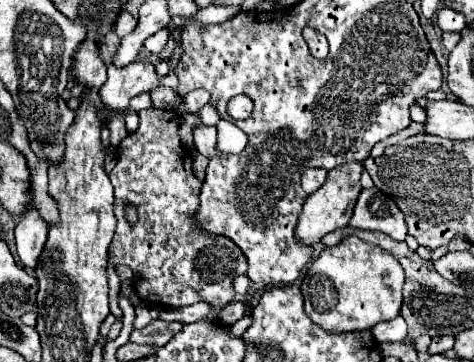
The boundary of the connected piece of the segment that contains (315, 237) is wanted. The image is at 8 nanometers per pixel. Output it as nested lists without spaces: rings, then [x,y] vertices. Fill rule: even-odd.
[[[346,163],[340,165],[338,169],[328,171],[328,179],[326,183],[312,195],[308,195],[308,199],[304,201],[302,213],[298,217],[298,225],[296,225],[296,239],[302,245],[316,245],[326,233],[346,227],[350,217],[352,217],[352,209],[356,205],[356,199],[362,191],[360,187],[360,173],[362,173],[362,165],[360,163]]]

